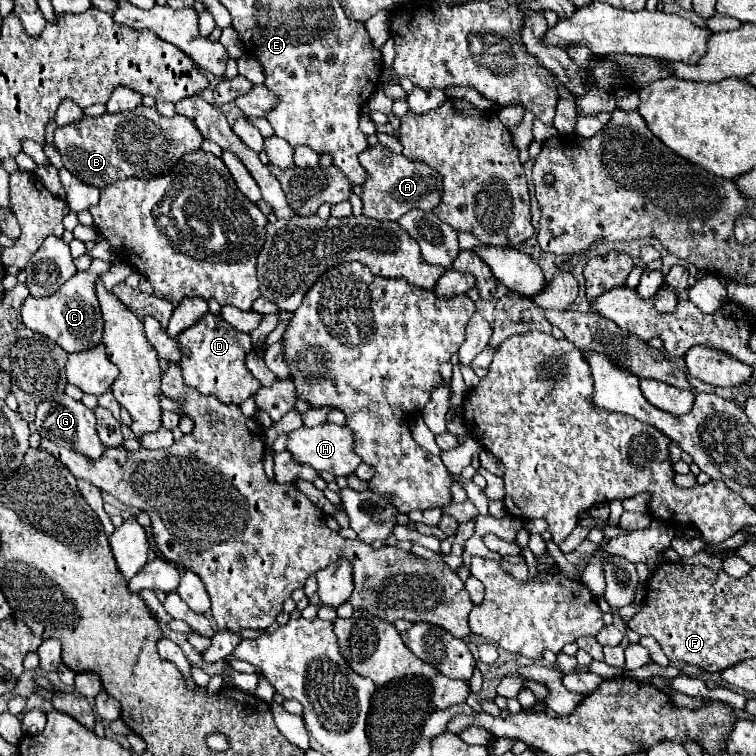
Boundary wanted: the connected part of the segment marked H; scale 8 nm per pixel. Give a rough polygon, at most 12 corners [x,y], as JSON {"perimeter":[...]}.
{"perimeter":[[336,424],[288,432],[286,448],[318,474],[348,476],[362,462]]}

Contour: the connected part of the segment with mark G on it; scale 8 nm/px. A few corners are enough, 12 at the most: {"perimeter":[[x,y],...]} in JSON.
{"perimeter":[[44,400],[36,430],[90,460],[106,448],[82,402]]}

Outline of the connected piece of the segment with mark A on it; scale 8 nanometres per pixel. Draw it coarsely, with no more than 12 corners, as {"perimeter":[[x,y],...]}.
{"perimeter":[[378,144],[366,170],[362,214],[398,220],[440,202],[442,176]]}

